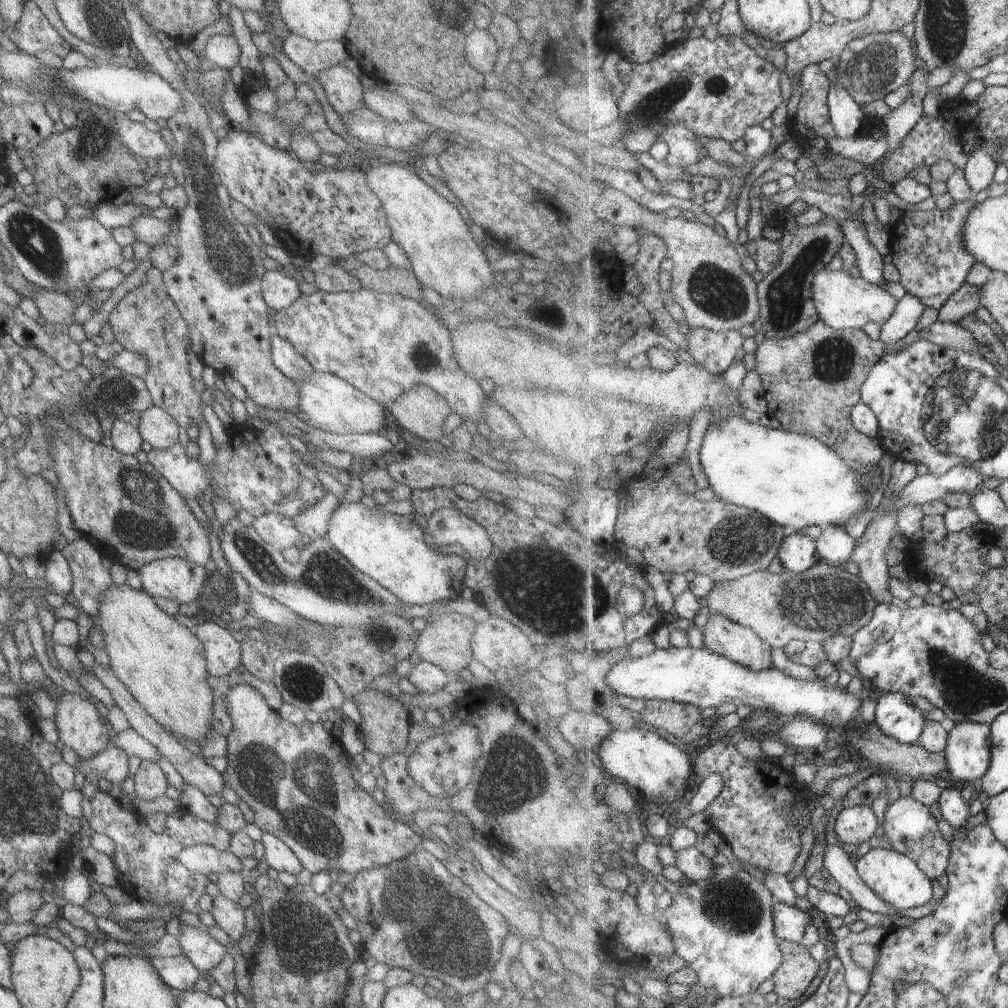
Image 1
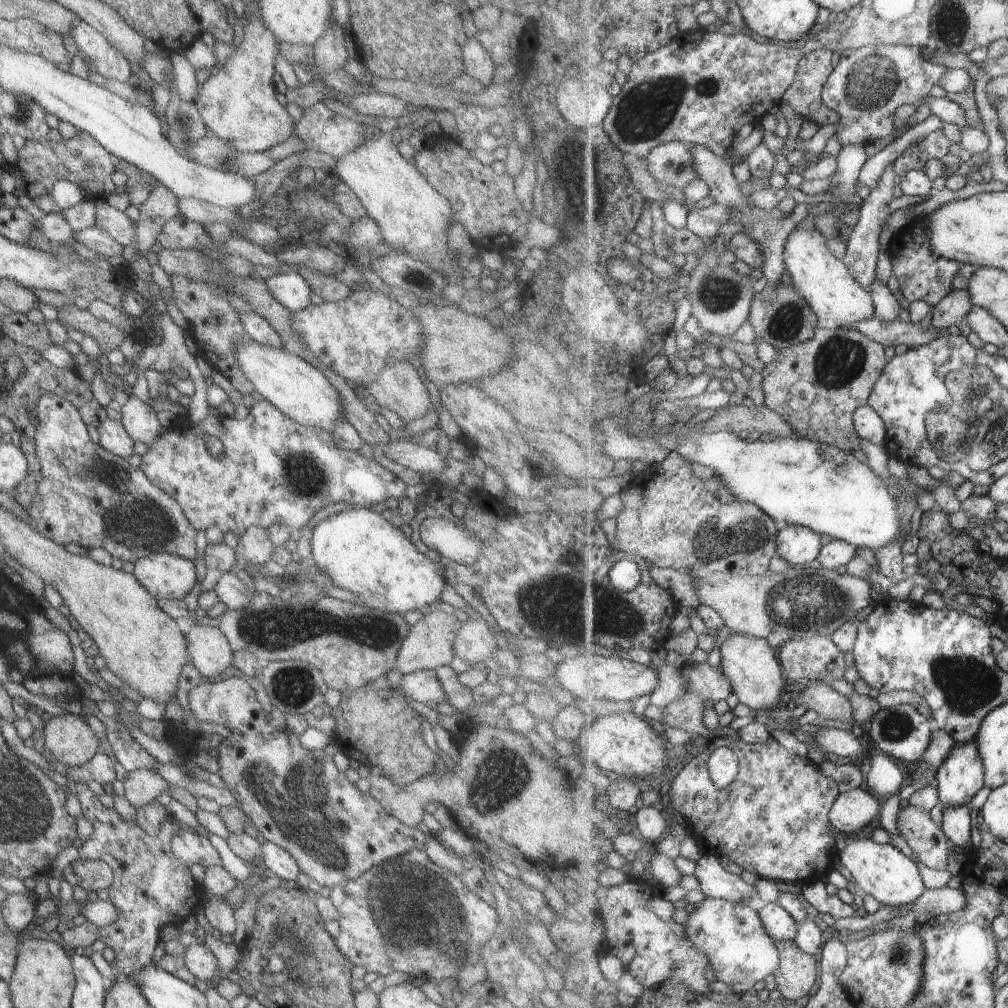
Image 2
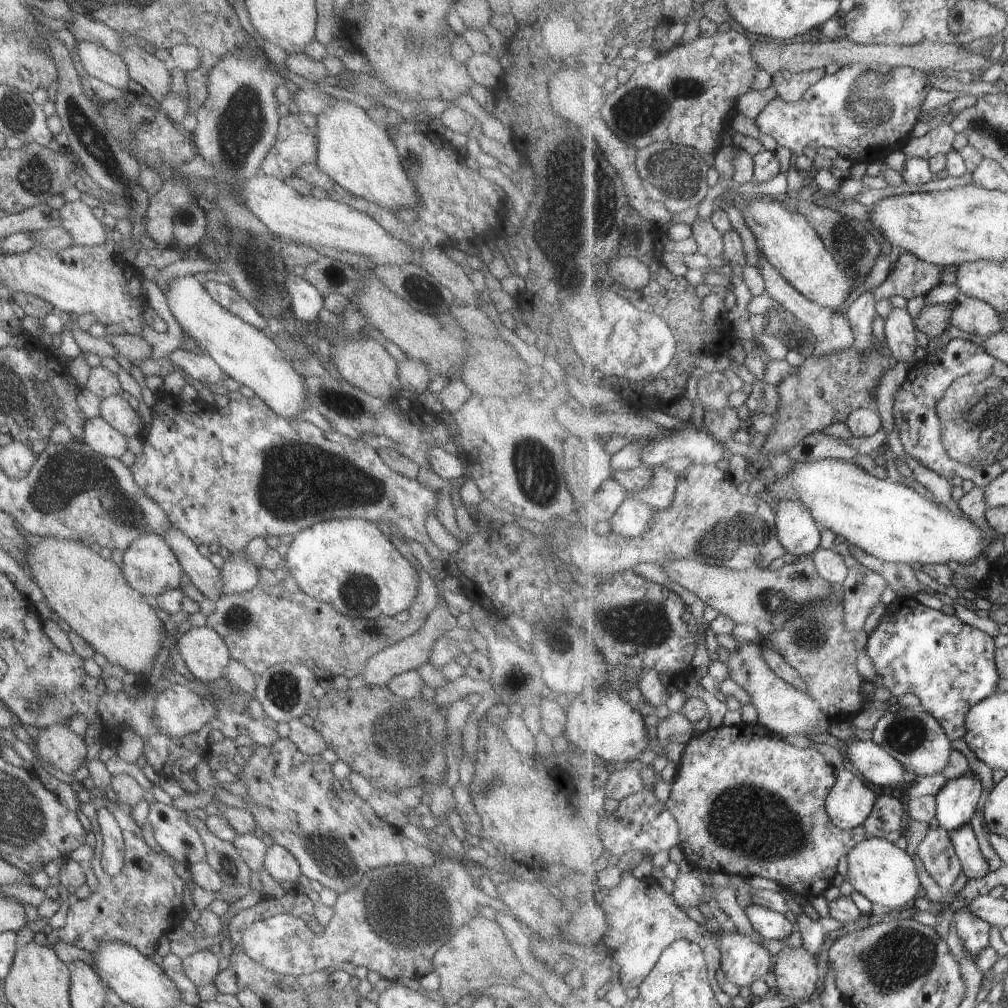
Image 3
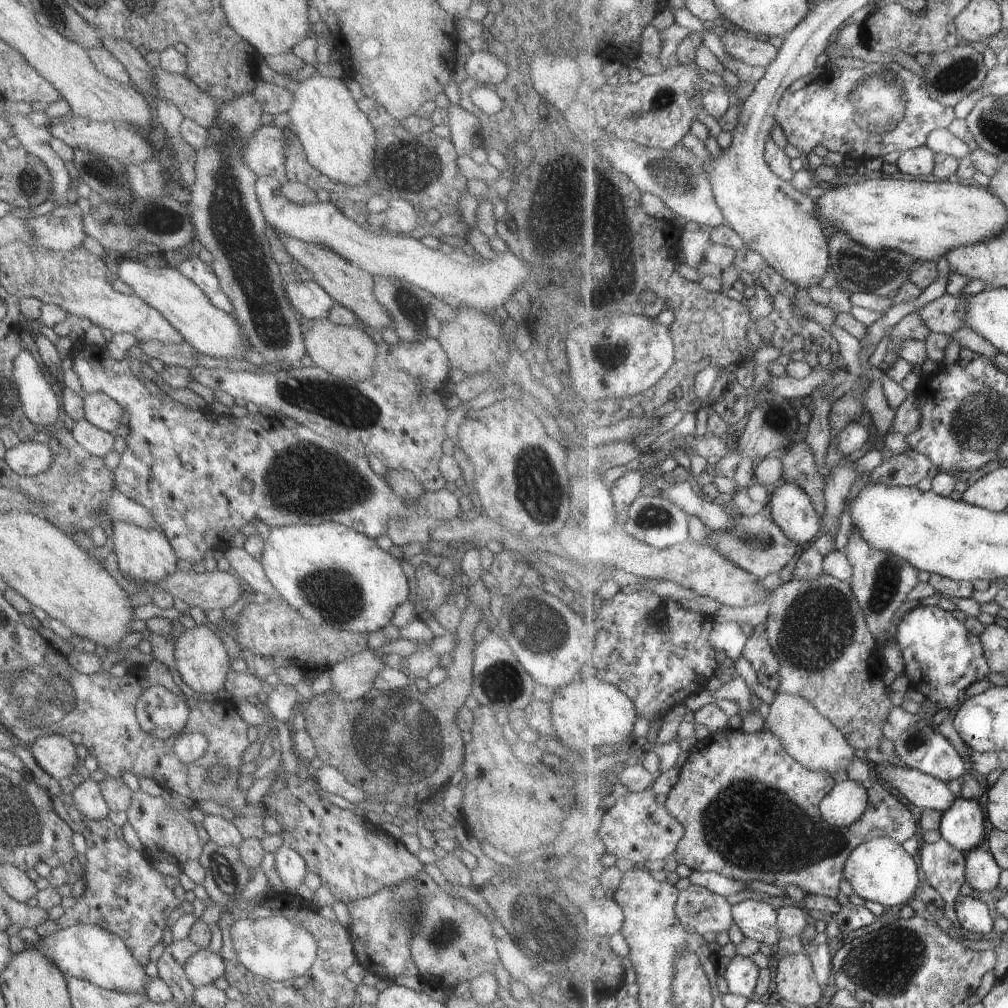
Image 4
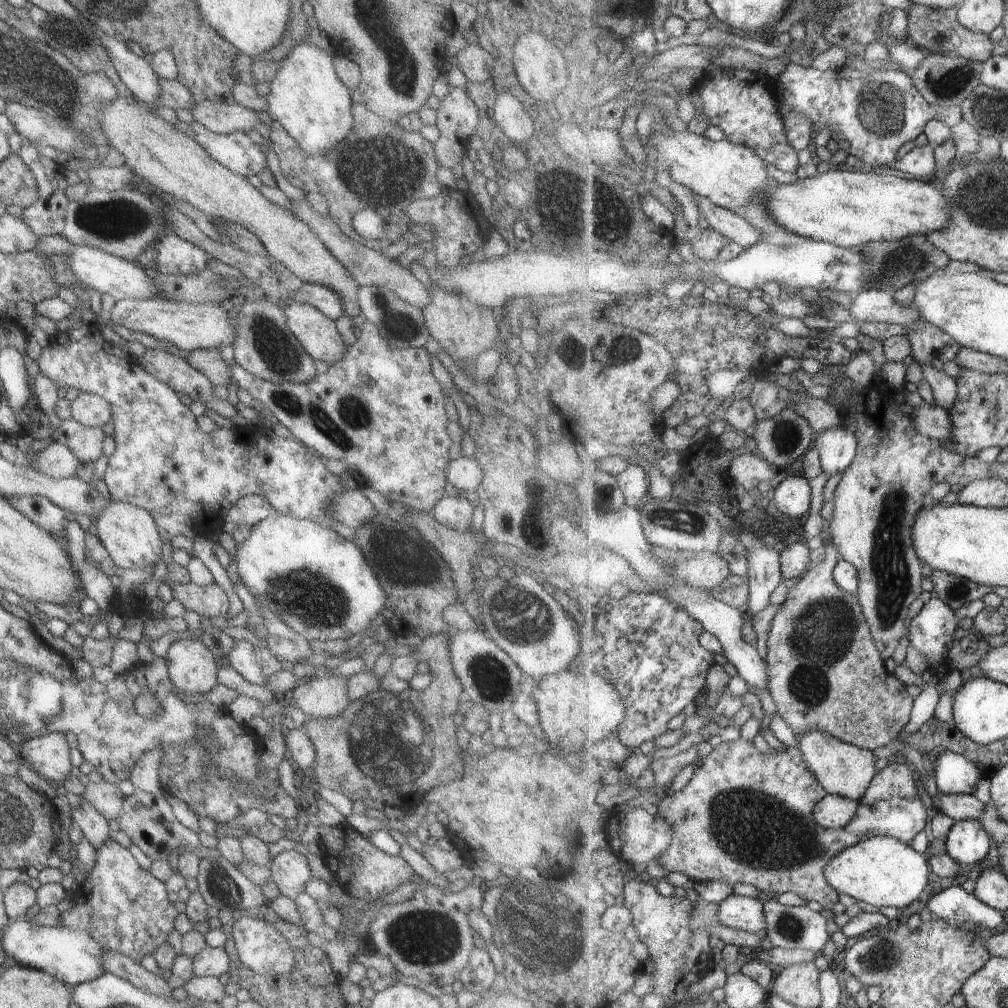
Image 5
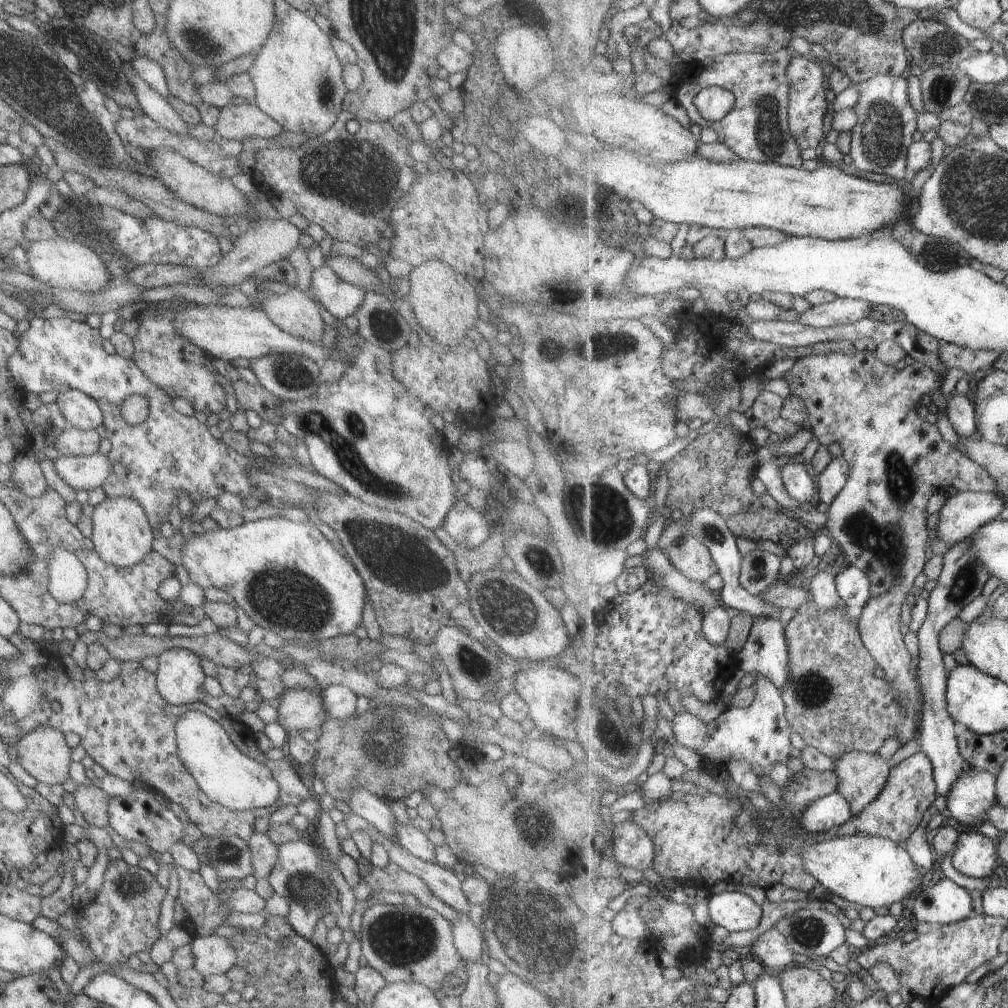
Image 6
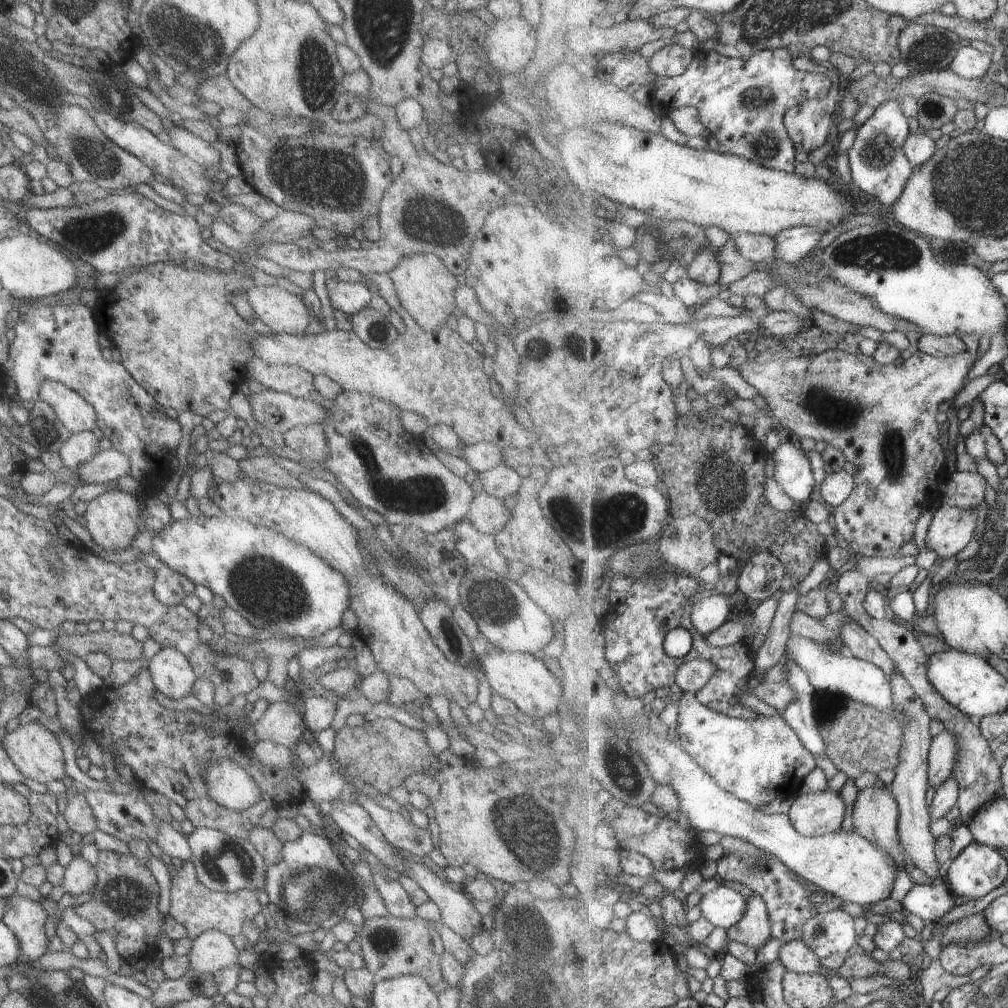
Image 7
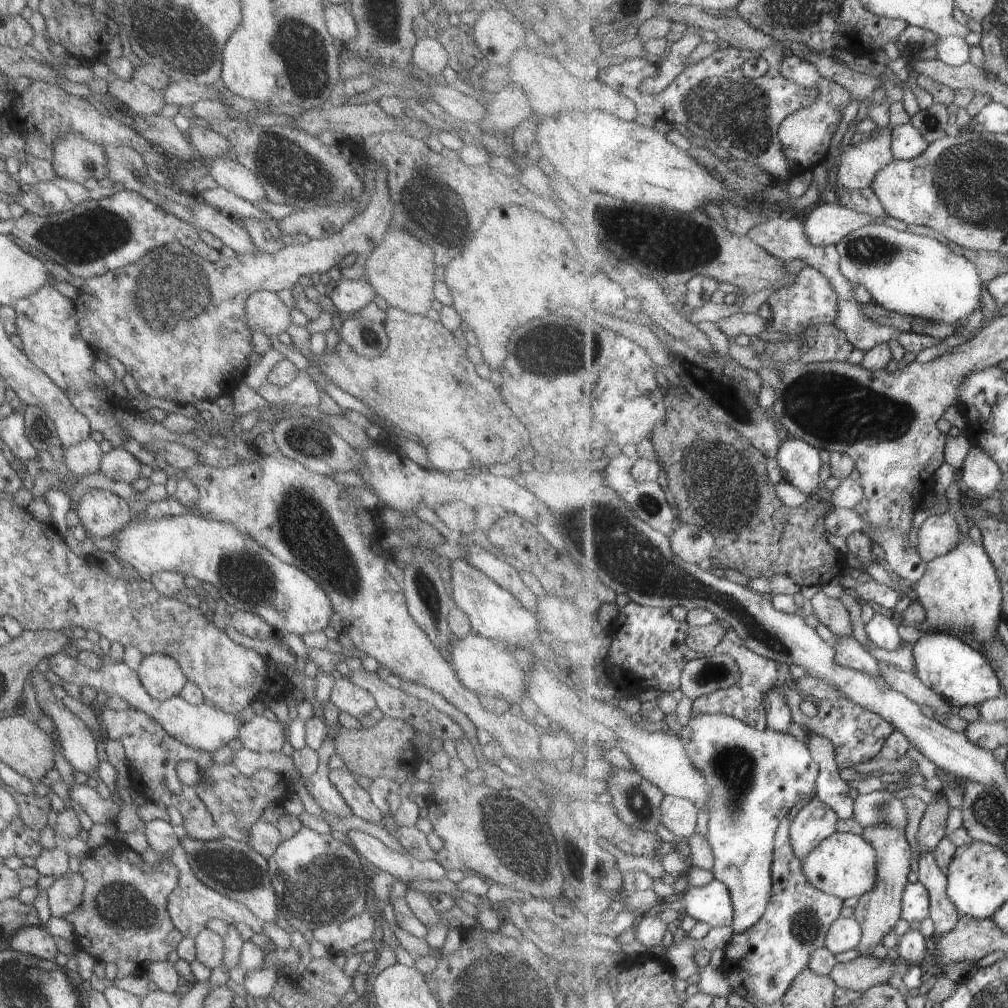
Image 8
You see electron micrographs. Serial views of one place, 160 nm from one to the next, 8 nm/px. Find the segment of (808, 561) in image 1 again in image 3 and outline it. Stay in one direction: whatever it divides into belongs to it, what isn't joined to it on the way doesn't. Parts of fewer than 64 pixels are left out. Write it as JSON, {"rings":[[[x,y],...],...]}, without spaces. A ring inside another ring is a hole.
{"rings":[[[781,500],[776,512],[777,537],[792,555],[810,556],[821,546],[817,520],[801,500]]]}

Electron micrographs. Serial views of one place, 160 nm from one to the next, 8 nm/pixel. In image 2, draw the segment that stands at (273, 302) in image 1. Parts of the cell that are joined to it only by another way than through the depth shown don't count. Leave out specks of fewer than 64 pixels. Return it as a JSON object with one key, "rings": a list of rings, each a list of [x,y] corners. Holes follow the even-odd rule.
{"rings":[[[295,272],[274,274],[264,280],[270,297],[288,311],[296,311],[309,303],[311,282]]]}

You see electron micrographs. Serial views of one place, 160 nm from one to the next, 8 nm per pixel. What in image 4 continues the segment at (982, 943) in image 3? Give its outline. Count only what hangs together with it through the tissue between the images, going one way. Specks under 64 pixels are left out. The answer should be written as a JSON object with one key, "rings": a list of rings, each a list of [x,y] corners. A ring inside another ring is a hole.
{"rings":[[[969,895],[957,897],[956,913],[957,926],[966,929],[969,933],[989,934],[994,929],[995,920],[991,918],[987,904],[980,903]]]}

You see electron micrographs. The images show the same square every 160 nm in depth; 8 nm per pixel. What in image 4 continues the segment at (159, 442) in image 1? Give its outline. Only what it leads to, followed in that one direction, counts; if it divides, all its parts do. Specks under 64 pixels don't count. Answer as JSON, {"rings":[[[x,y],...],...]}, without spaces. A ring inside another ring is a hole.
{"rings":[[[94,392],[83,396],[83,419],[114,434],[119,426],[122,408],[106,394]]]}

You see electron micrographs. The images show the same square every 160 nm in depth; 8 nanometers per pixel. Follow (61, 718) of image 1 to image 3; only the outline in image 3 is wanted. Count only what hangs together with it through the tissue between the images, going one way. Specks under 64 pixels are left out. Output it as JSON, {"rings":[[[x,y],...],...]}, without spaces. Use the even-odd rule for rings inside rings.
{"rings":[[[55,724],[33,735],[40,758],[63,774],[71,775],[85,759],[86,746],[66,724]]]}

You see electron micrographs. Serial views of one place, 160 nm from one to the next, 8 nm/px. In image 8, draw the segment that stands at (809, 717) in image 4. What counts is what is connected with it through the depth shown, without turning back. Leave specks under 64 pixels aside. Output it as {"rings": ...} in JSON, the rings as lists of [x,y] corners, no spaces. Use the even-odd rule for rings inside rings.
{"rings":[[[881,823],[863,828],[862,835],[877,849],[878,883],[872,891],[858,898],[853,907],[852,916],[861,923],[863,931],[857,952],[859,955],[871,955],[871,946],[884,944],[889,935],[893,936],[891,930],[897,926],[899,918],[902,918],[902,899],[905,889],[910,883],[907,876],[909,876],[911,864],[916,858],[913,858],[913,848],[902,828]]]}

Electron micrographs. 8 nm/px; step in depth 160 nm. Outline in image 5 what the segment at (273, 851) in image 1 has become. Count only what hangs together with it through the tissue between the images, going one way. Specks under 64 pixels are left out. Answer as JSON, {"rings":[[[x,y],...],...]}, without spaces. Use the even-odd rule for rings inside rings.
{"rings":[[[285,850],[269,861],[270,879],[281,895],[294,899],[311,878],[305,858],[299,852]]]}

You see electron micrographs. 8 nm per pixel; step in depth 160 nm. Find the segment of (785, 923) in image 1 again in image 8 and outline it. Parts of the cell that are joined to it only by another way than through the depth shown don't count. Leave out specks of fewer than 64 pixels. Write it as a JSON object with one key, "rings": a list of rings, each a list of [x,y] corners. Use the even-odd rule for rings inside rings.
{"rings":[[[716,878],[704,887],[689,887],[680,901],[683,915],[692,917],[696,922],[703,921],[712,928],[731,927],[734,923],[735,906],[729,887]]]}

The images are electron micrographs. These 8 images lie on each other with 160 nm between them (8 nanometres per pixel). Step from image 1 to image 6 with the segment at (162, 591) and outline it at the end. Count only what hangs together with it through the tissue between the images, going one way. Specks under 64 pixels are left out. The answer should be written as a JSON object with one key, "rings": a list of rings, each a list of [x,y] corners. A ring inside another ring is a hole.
{"rings":[[[105,497],[91,512],[91,542],[104,563],[130,567],[138,563],[149,551],[154,541],[151,527],[143,509],[129,497]]]}

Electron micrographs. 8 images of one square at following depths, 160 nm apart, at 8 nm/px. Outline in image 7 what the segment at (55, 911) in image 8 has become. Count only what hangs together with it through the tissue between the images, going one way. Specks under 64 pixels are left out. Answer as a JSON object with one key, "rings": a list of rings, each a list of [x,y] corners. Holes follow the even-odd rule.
{"rings":[[[78,853],[65,866],[60,886],[71,896],[79,896],[94,886],[96,872],[93,865],[85,861]]]}

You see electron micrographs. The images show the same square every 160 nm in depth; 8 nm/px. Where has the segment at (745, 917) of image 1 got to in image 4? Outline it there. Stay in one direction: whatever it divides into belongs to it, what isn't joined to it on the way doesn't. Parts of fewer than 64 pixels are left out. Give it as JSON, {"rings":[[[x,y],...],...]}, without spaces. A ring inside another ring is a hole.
{"rings":[[[734,955],[724,972],[724,978],[729,986],[729,992],[749,998],[755,992],[761,968],[751,960],[751,957]]]}

